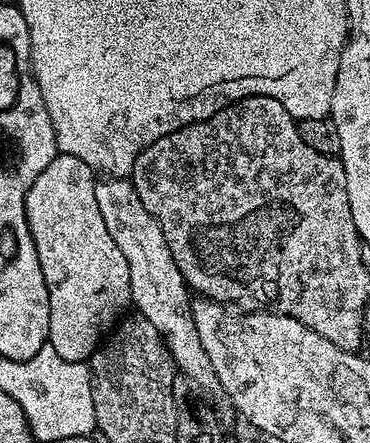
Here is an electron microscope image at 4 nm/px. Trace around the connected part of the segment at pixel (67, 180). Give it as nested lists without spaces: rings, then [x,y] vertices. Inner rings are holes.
[[[63,152],[46,164],[25,190],[25,221],[39,254],[49,295],[48,343],[68,360],[82,362],[88,361],[102,343],[100,332],[108,329],[131,304],[129,263],[103,222],[99,201],[95,199],[97,182],[98,177],[87,162]]]

